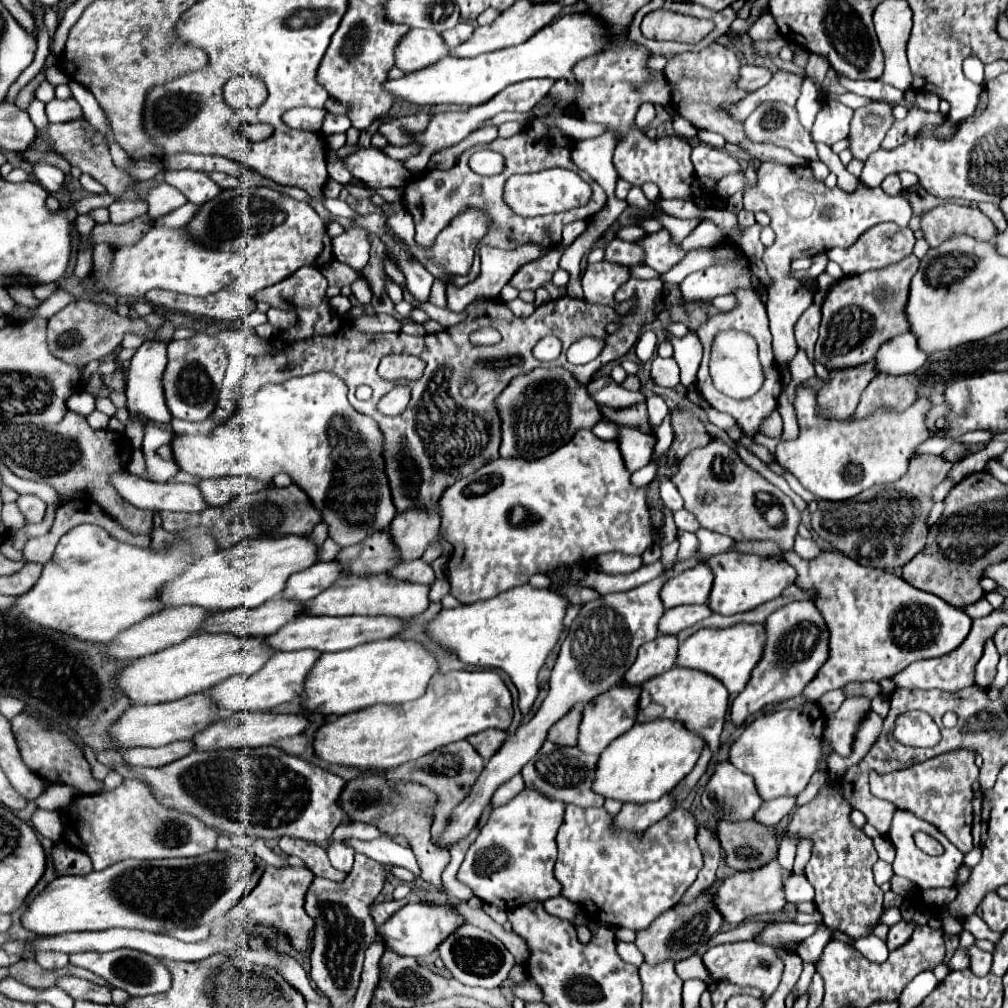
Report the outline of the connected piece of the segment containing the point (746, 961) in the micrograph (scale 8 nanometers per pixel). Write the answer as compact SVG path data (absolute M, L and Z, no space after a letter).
M757 941L725 943L705 953L703 965L715 981L727 979L729 983L739 987L757 987L759 991L763 991L765 997L769 997L777 989L783 973L783 959L779 959L779 951L797 951L797 943L783 943L783 945L765 945Z

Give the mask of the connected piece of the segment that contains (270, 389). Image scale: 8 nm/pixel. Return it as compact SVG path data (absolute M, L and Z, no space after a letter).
M313 373L293 377L279 385L265 385L257 393L243 397L235 413L211 433L175 435L171 449L179 469L199 479L243 475L271 481L277 473L287 473L321 509L323 521L329 523L329 537L341 547L361 543L375 529L389 527L397 513L383 471L383 433L369 415L351 407L347 401L347 385L333 373Z

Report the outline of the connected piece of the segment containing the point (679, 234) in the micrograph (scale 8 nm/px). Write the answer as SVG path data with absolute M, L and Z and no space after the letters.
M659 215L659 221L673 233L675 241L679 241L679 243L681 243L703 219L705 219L705 217L697 217L695 223L693 223L693 219L675 219L675 217L669 217L669 215Z

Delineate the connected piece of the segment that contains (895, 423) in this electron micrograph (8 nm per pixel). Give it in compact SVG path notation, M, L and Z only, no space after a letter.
M799 385L795 389L799 437L795 441L779 441L775 459L819 499L847 501L859 495L863 489L881 483L893 483L907 473L907 463L915 457L917 447L933 435L925 423L931 407L933 405L927 397L919 397L905 411L879 409L863 419L847 417L837 421L819 413L817 395L811 387Z

